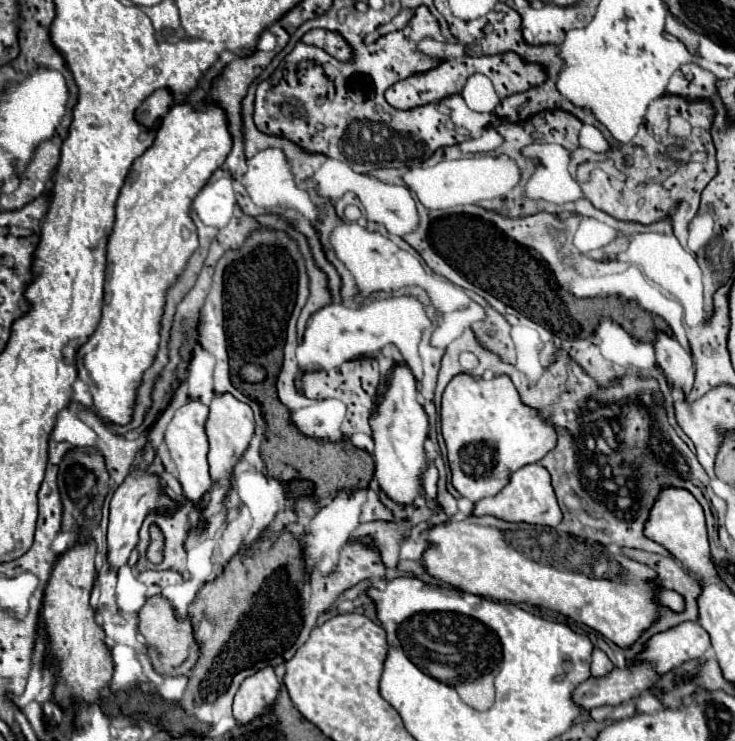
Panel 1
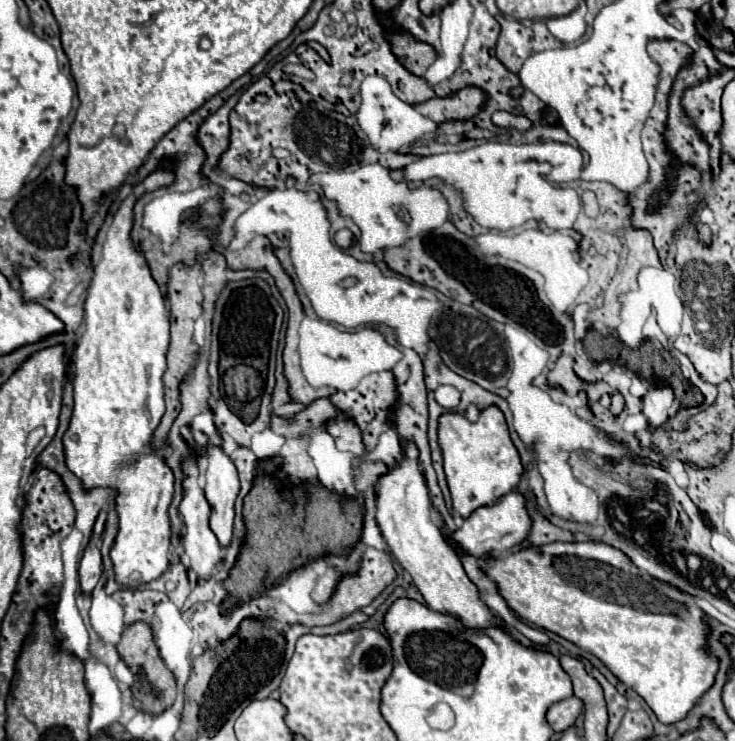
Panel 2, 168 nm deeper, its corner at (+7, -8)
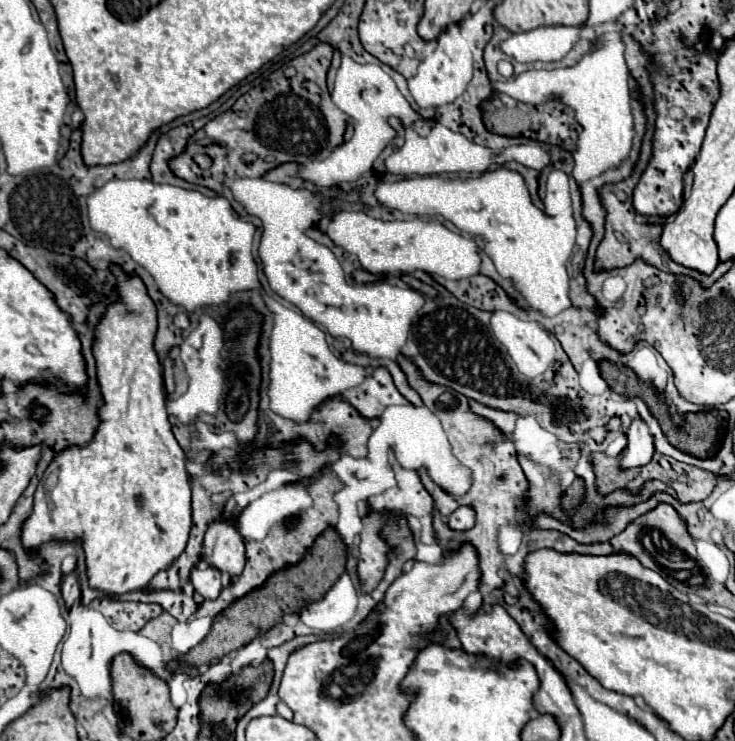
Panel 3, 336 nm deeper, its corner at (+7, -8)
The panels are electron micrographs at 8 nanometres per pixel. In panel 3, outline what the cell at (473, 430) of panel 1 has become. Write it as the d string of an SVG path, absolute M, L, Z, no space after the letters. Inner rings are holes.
M459 506L449 516L449 526L455 530L469 530L475 526L475 510L471 506Z

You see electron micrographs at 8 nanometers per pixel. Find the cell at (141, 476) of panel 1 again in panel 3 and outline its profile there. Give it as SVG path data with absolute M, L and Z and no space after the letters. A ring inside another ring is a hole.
M71 572L69 576L65 576L63 584L61 584L61 592L63 592L63 600L67 606L71 606L75 600L79 600L81 596L81 586L77 580L77 572Z

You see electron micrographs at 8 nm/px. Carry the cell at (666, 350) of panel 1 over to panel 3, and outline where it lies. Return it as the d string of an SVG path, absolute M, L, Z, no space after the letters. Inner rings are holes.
M631 424L627 430L627 454L621 460L621 468L631 468L631 466L643 466L651 460L655 452L655 440L649 432L647 424Z

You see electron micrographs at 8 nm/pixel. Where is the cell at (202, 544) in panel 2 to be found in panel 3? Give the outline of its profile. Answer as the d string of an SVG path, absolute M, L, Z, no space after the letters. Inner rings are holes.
M203 558L191 570L191 582L201 598L211 598L211 600L217 598L219 590L223 588L221 572L215 572L215 568L207 568L207 562Z

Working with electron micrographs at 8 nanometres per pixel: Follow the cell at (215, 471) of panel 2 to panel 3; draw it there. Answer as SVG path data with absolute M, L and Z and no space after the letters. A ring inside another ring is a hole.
M215 520L209 524L203 540L205 560L229 576L239 576L245 566L243 536L227 524L227 520Z

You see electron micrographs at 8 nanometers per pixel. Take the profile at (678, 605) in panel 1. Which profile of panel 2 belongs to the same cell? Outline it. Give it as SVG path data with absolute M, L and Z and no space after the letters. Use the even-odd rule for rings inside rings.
M553 542L545 546L527 546L497 560L493 566L487 564L487 574L497 580L499 592L513 612L525 622L559 634L581 650L597 656L615 678L627 688L633 688L649 704L663 724L685 720L699 698L715 684L719 658L711 654L707 644L711 628L705 624L705 612L693 598L639 570L621 550L605 542Z

